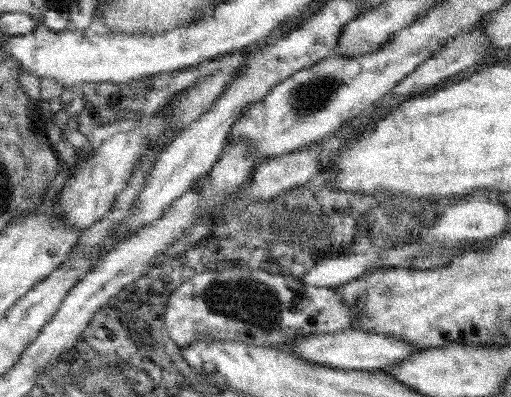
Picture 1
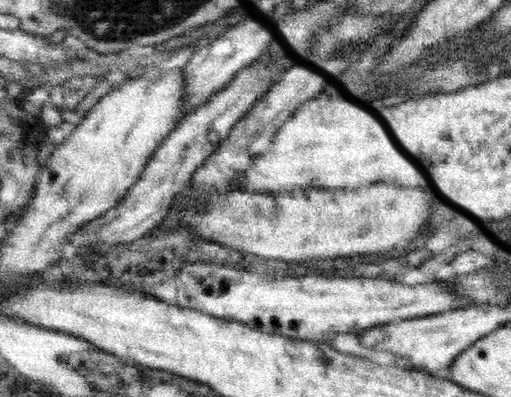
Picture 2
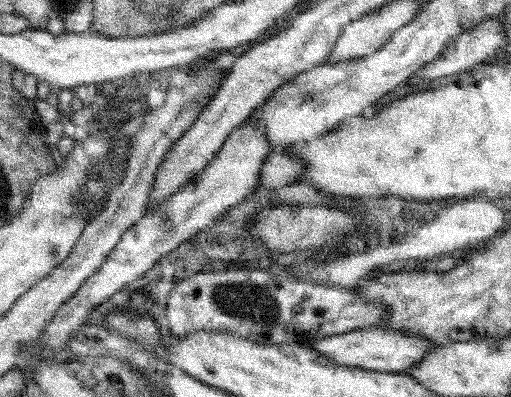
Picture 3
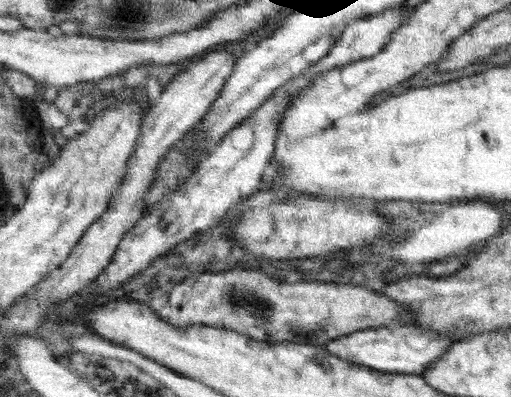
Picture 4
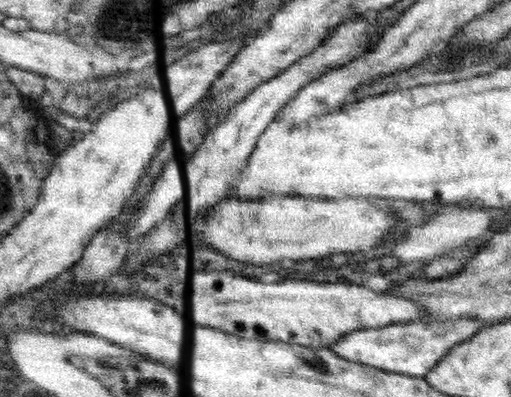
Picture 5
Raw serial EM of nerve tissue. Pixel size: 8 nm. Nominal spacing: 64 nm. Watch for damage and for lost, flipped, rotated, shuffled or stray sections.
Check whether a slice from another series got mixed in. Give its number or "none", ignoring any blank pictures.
none

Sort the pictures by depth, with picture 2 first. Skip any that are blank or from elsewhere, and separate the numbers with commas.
2, 5, 4, 3, 1

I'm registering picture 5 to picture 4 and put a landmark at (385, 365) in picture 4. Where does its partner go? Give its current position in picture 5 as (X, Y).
(380, 365)

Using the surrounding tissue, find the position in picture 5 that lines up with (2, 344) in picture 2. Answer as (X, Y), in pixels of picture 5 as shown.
(7, 346)

